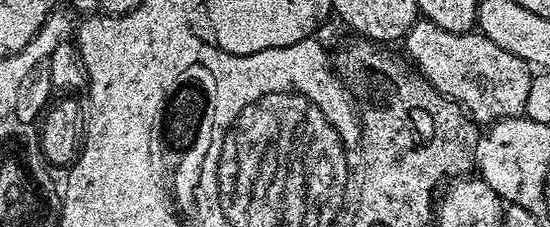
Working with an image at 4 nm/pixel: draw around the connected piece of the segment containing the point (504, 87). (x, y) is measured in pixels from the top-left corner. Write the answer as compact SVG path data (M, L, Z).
M420 18L404 36L403 55L434 90L456 101L480 126L519 117L526 106L534 75L527 60L504 50L479 30L451 32Z

